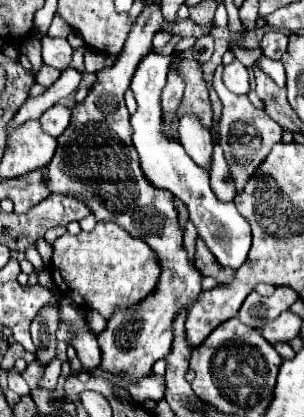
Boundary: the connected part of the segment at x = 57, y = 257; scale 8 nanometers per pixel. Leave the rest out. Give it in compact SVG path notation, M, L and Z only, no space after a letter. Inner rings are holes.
M97 222L91 232L77 236L67 232L53 242L51 276L63 296L69 296L77 306L97 310L107 320L115 310L143 300L155 288L159 262L143 240L129 236L115 222ZM57 270L61 280L57 280Z

